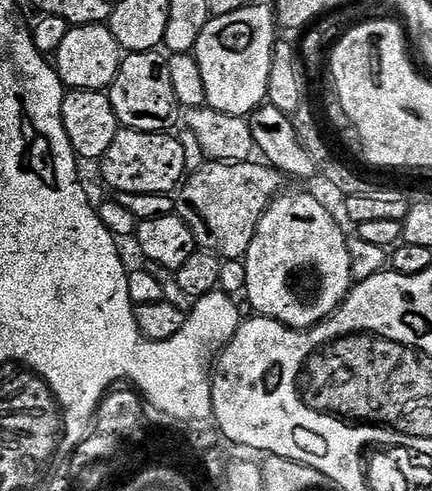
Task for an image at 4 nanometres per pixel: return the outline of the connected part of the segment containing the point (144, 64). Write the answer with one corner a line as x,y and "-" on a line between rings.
163,51
127,53
121,59
118,74
107,93
121,128
171,133
179,120
181,123
182,109
174,94
168,56

